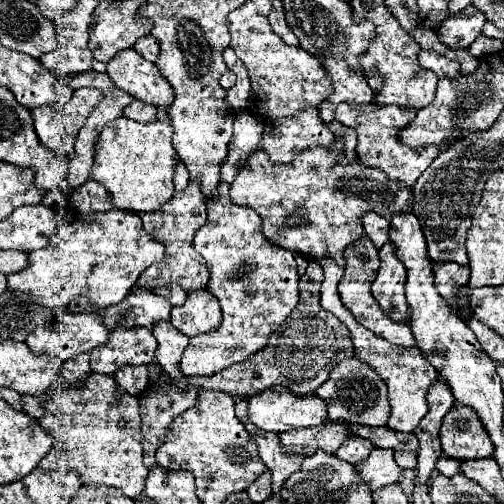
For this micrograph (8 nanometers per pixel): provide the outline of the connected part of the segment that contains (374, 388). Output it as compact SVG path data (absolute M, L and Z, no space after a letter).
M356 357L340 361L330 371L328 381L316 389L316 395L326 401L330 421L348 421L348 423L360 423L368 427L378 427L388 423L390 417L388 389L384 381L378 377L378 373L374 369L368 369L368 365L364 365Z

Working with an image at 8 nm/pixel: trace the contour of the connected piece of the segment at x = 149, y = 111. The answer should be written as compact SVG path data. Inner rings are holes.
M134 99L132 105L128 105L124 109L124 117L126 119L134 119L138 123L152 123L152 121L156 121L156 113L158 113L158 109L154 105L148 105L148 103L138 101L138 99Z

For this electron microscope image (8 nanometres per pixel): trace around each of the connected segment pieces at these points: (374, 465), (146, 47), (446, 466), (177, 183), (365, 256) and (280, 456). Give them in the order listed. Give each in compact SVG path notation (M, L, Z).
M372 449L368 459L354 465L354 469L358 471L360 481L370 485L372 491L402 481L402 469L396 465L392 451L388 449Z
M152 35L140 37L140 39L134 43L134 49L136 49L144 59L148 59L148 61L152 61L152 63L158 59L158 41L156 41Z
M440 457L440 461L436 461L436 469L438 469L438 473L442 473L446 477L452 477L454 473L460 473L460 461Z
M178 163L176 165L176 171L174 171L174 187L180 191L184 189L184 185L188 185L188 169L184 167L184 163Z
M360 237L360 241L354 241L346 251L344 251L344 259L346 259L346 269L344 269L344 277L338 283L338 291L342 297L342 303L346 305L346 309L354 315L354 319L364 325L366 329L370 329L372 333L376 333L378 337L394 343L394 345L402 345L402 347L416 347L416 339L410 331L408 325L394 325L394 321L390 317L386 317L386 313L376 305L376 299L370 293L370 285L376 277L376 269L380 265L378 259L378 249L372 245L372 241L368 241L368 237Z
M240 397L236 401L236 417L244 423L246 431L258 443L258 455L264 461L264 465L272 471L274 493L278 493L278 489L286 481L286 477L290 477L296 469L300 469L304 457L300 457L300 455L286 455L284 447L278 441L278 433L262 431L254 423L250 423L248 415L246 415L246 399L244 397Z

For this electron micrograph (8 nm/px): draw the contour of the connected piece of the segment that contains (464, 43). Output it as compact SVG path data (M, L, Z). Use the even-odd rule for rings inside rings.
M474 5L464 7L460 13L450 15L444 25L438 29L440 41L450 49L466 49L478 37L486 23L486 17Z

